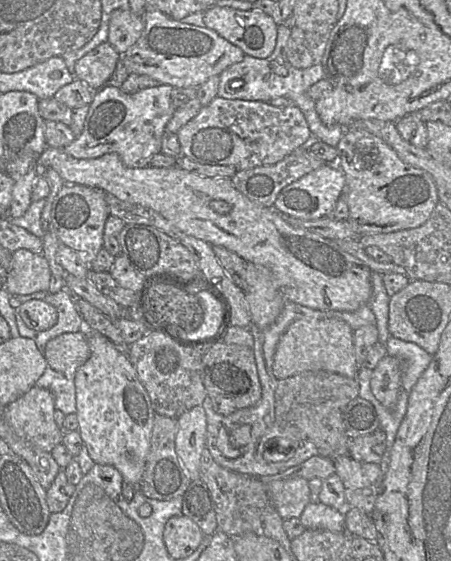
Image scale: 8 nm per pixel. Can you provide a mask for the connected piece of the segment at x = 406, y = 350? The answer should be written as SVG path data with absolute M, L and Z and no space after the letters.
M390 337L386 342L386 349L388 355L397 358L401 363L401 389L409 395L433 356L413 342L394 337Z

